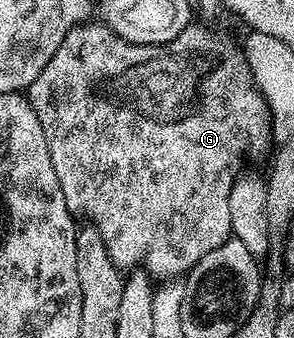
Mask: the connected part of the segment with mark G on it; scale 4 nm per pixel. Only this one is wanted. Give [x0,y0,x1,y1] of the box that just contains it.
[25,24,272,279]

